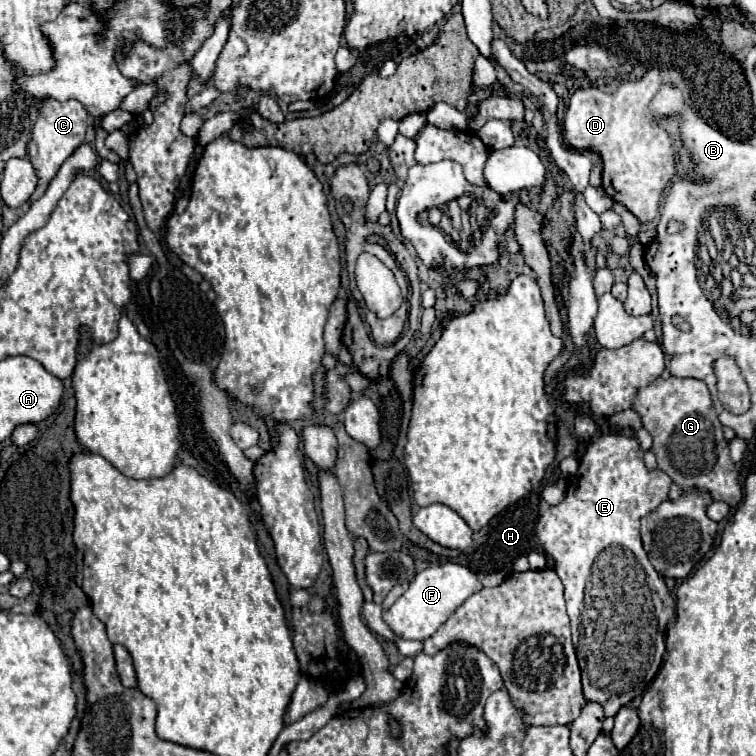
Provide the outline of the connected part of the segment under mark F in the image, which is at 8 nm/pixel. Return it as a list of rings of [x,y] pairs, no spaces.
[[[445,562],[431,565],[424,571],[420,571],[414,581],[410,583],[410,589],[388,609],[382,613],[384,623],[402,639],[416,639],[424,641],[432,637],[438,627],[474,593],[482,589],[480,579],[464,565]]]

